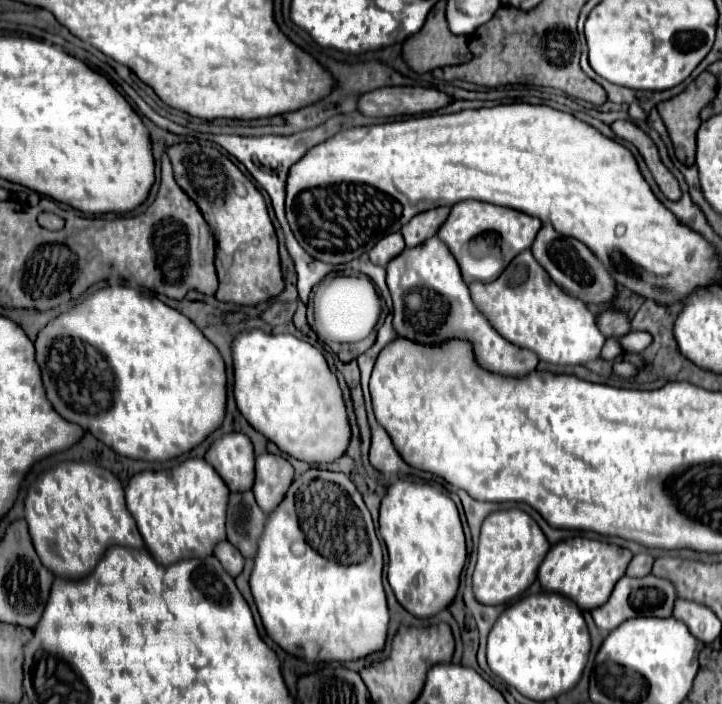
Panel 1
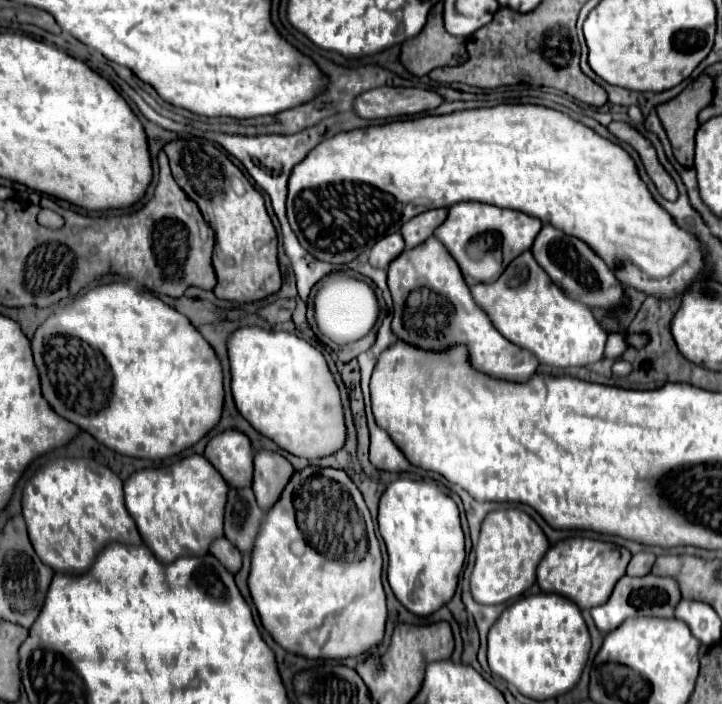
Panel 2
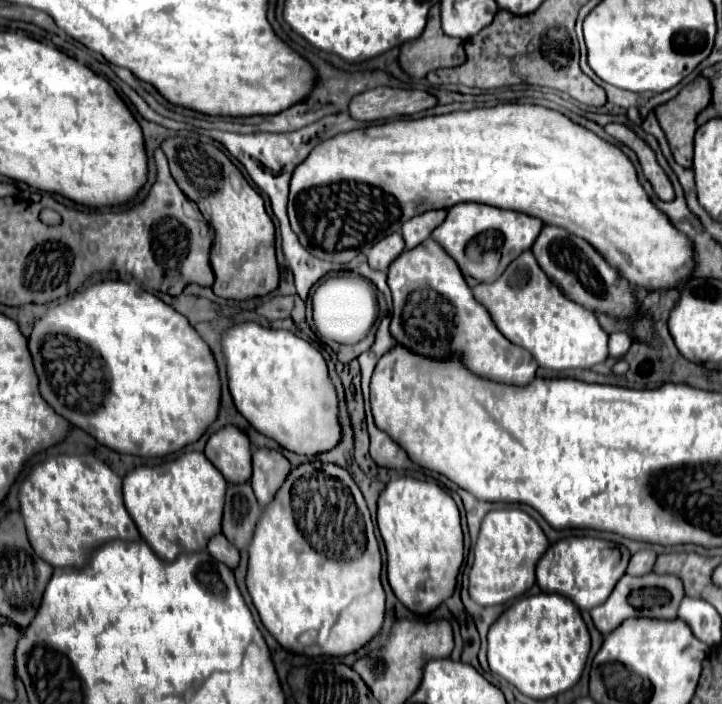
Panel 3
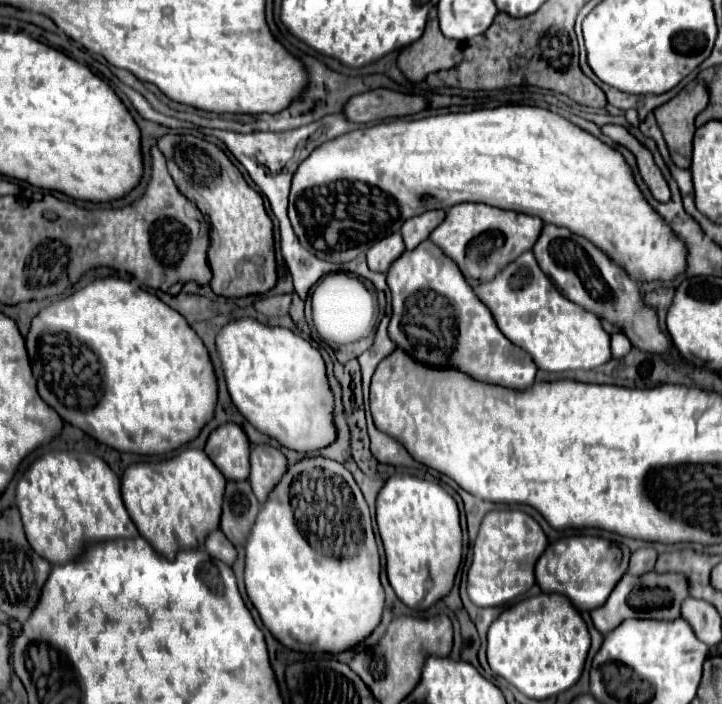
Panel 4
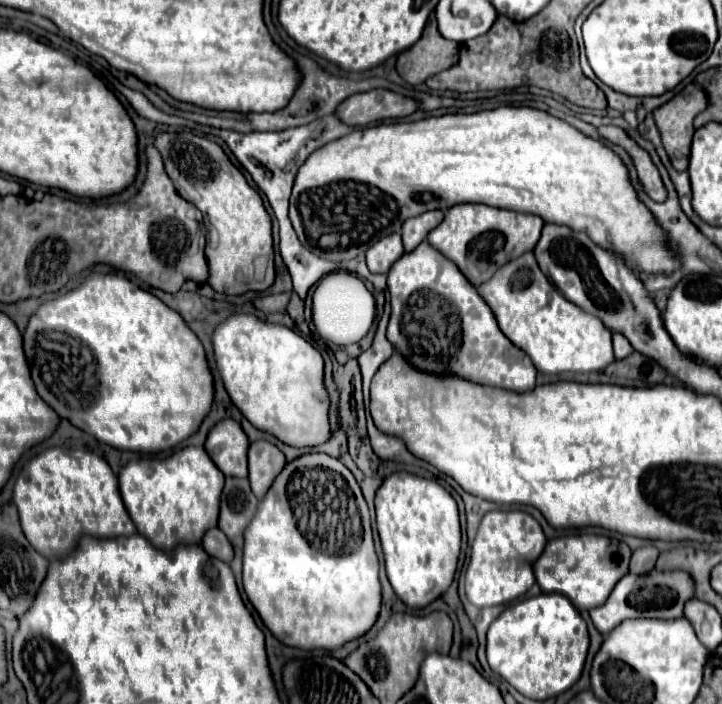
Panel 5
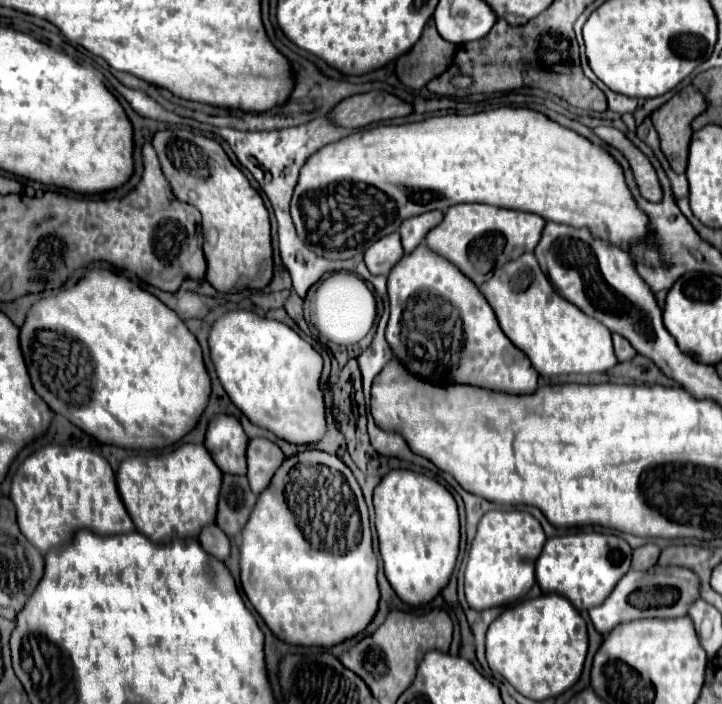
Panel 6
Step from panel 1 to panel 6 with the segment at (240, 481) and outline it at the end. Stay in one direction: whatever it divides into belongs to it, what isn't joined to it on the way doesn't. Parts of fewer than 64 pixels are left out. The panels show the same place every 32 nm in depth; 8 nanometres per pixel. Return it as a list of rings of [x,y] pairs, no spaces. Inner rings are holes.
[[[220,412],[210,418],[204,446],[222,472],[246,472],[246,444],[248,436],[234,416]]]

